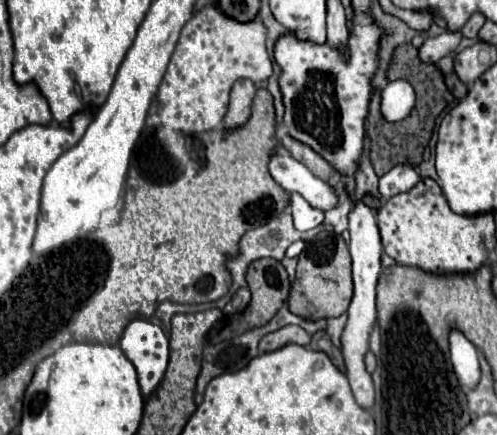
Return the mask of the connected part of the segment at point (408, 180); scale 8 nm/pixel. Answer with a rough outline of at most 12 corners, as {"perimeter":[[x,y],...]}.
{"perimeter":[[399,164],[379,178],[379,194],[391,198],[407,192],[421,176]]}

